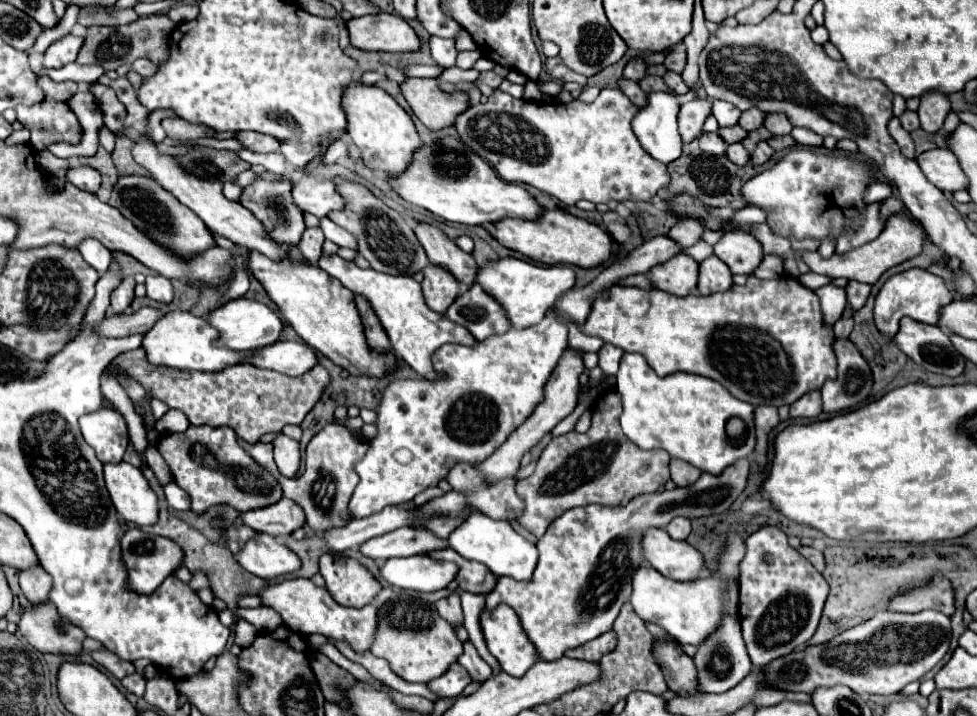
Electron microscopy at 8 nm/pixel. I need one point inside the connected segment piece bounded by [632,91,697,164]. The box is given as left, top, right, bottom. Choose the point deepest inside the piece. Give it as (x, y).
(655, 126)

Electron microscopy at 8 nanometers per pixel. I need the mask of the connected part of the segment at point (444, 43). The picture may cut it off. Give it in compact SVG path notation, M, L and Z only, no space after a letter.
M430 36L430 52L434 62L440 68L452 68L456 66L456 48L454 48L454 40L446 40L440 36Z

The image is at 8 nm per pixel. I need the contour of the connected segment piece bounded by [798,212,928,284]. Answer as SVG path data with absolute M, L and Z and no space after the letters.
M900 212L900 214L892 214L884 226L884 230L880 232L880 236L872 242L868 242L866 246L858 248L858 250L850 250L846 254L834 254L830 260L820 258L818 252L806 252L798 258L802 258L816 274L826 274L830 278L848 278L848 280L858 280L858 282L866 282L866 284L874 284L888 268L914 258L922 252L924 244L926 244L926 230L922 226L922 222L914 220L912 214L908 212Z

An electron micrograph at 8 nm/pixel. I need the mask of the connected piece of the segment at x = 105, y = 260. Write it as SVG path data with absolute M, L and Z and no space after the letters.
M86 240L82 242L82 248L78 248L82 258L98 272L98 274L104 274L108 264L110 264L110 258L112 258L112 252L106 250L106 246L102 246L100 242L94 242L94 240Z

